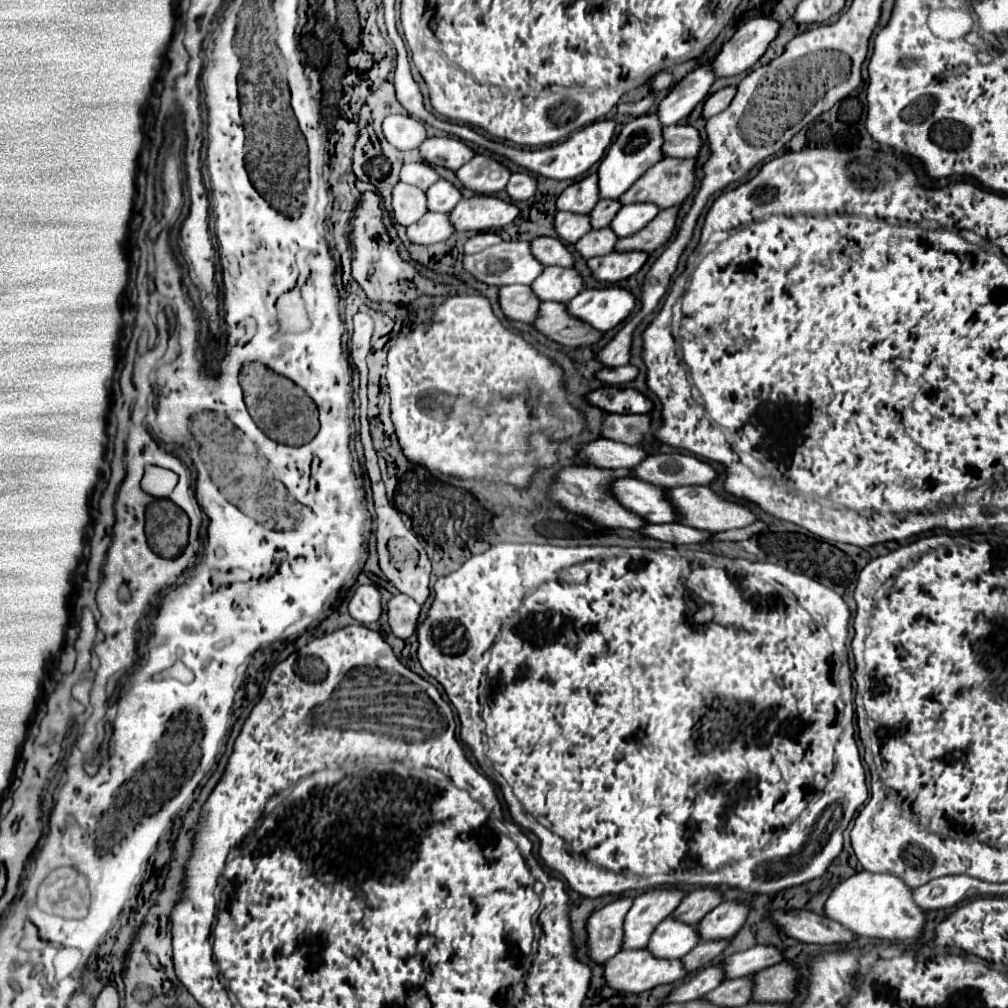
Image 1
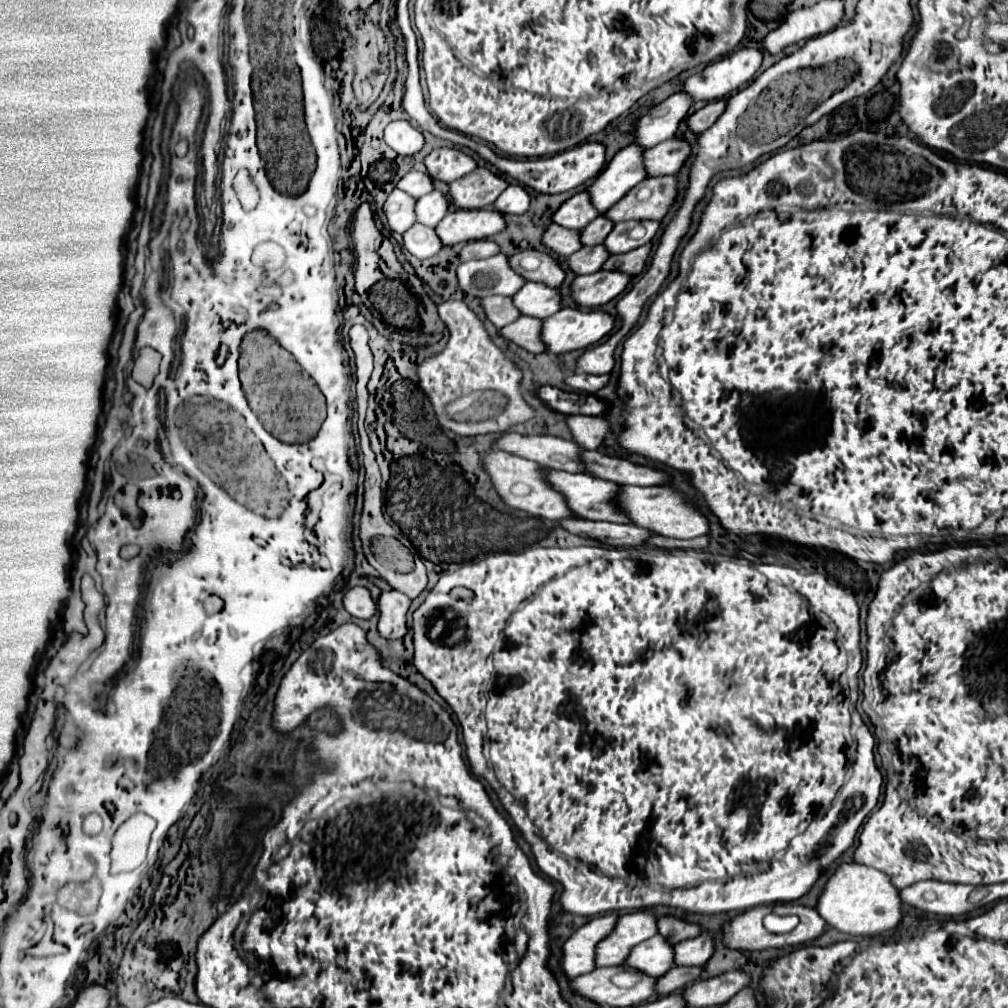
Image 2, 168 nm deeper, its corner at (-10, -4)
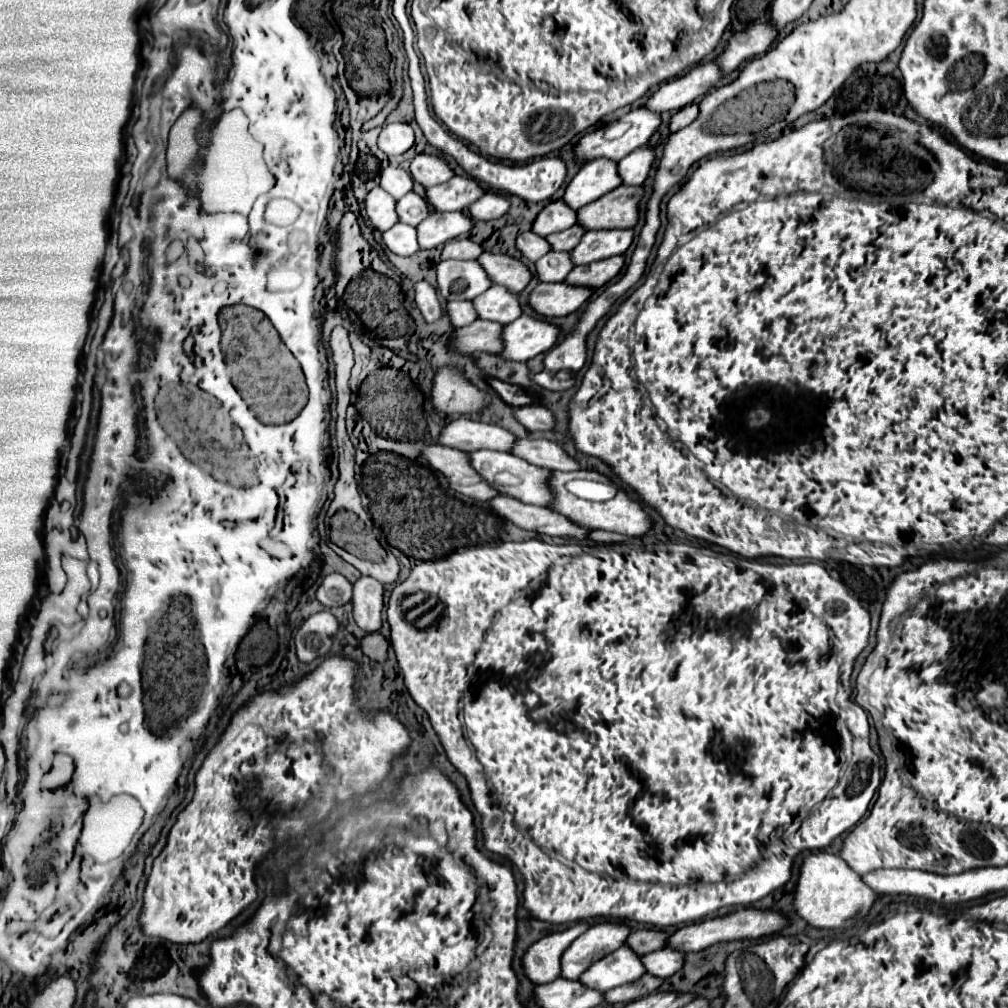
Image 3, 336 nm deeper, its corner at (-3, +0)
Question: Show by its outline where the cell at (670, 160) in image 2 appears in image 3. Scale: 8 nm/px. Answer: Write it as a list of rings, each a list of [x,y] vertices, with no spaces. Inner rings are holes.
[[[649,148],[633,150],[627,158],[619,160],[617,174],[621,178],[621,184],[625,186],[641,186],[651,170],[653,164],[653,152]]]

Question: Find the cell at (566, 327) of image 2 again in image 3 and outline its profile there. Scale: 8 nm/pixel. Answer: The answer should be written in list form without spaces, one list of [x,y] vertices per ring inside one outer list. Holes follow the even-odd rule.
[[[521,316],[503,326],[503,350],[499,356],[511,362],[527,362],[529,358],[549,350],[557,342],[559,334],[561,330],[553,324],[547,324],[533,316]]]

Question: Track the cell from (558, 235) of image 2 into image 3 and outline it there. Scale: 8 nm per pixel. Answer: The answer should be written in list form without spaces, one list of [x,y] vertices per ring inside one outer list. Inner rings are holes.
[[[531,230],[529,232],[523,232],[517,236],[515,240],[515,248],[521,252],[521,256],[529,262],[537,262],[543,254],[547,254],[551,248],[547,246],[547,240],[545,238],[539,238],[537,234],[533,234]]]

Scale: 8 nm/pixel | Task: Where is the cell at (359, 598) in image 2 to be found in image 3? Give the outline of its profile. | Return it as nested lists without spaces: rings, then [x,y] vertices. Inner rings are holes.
[[[337,572],[327,574],[321,580],[315,596],[325,608],[343,606],[343,604],[347,604],[351,600],[351,582],[345,576],[337,574]]]

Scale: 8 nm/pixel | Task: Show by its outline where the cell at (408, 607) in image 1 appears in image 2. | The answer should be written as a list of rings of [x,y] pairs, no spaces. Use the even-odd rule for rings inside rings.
[[[398,590],[382,592],[378,598],[378,632],[384,638],[404,638],[408,634],[408,610],[412,600]]]

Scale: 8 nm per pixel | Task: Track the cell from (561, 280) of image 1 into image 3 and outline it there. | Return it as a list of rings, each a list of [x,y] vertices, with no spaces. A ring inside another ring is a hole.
[[[491,286],[485,294],[479,294],[473,302],[475,314],[481,320],[507,324],[521,316],[521,306],[517,302],[517,294],[503,290],[503,286]]]

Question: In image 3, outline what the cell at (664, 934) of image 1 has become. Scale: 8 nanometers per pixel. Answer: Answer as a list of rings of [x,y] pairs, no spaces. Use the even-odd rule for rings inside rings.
[[[623,946],[601,960],[597,960],[589,970],[579,976],[579,982],[591,990],[611,990],[629,982],[635,982],[643,976],[643,968],[639,966],[639,958],[631,954],[631,950],[623,950]]]

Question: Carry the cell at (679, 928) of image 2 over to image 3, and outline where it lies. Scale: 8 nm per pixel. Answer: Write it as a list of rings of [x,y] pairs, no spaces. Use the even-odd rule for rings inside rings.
[[[635,930],[625,940],[625,946],[629,946],[637,956],[643,956],[653,950],[661,950],[663,938],[667,938],[667,934],[659,930]]]

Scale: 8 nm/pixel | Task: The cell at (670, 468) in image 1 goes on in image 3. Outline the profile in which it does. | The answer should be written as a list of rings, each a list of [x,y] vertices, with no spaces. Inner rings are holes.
[[[517,438],[513,442],[513,448],[509,454],[515,454],[517,458],[523,458],[525,462],[533,466],[543,466],[547,470],[579,470],[581,466],[569,458],[559,444],[551,440],[529,440],[529,438]]]

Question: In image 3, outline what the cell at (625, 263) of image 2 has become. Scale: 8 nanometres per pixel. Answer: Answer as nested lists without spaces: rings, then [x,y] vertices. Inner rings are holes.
[[[615,256],[609,260],[599,260],[587,266],[575,266],[567,278],[563,280],[569,286],[585,286],[585,288],[601,288],[623,268],[623,256]]]

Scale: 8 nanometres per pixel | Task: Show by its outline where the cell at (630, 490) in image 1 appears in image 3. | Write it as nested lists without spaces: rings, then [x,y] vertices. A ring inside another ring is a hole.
[[[473,450],[473,452],[467,452],[467,458],[471,468],[501,496],[515,498],[519,502],[535,504],[535,506],[547,504],[547,486],[543,486],[543,478],[547,478],[547,470],[539,466],[529,466],[529,462],[523,462],[521,458],[515,458],[507,452],[495,452],[495,450]]]

